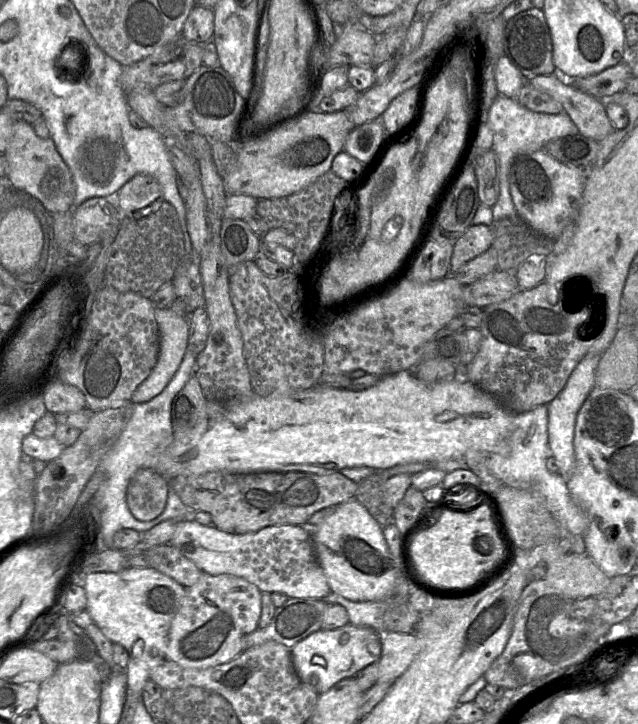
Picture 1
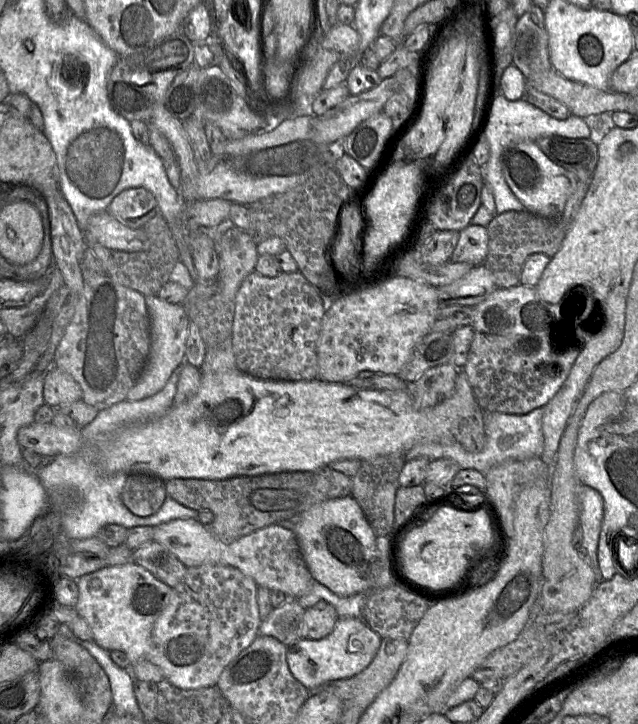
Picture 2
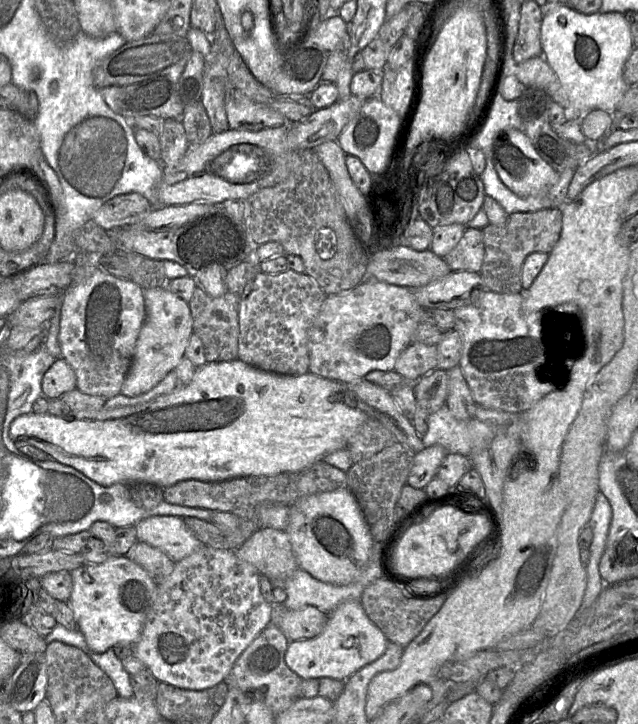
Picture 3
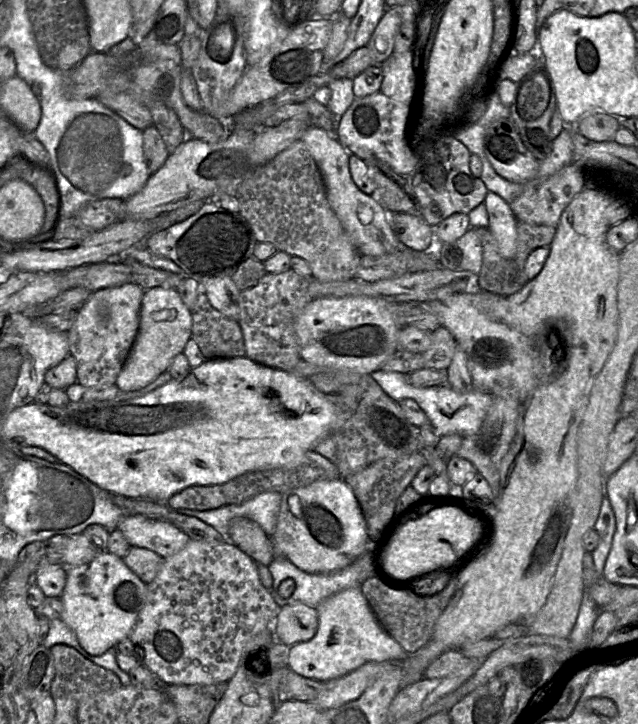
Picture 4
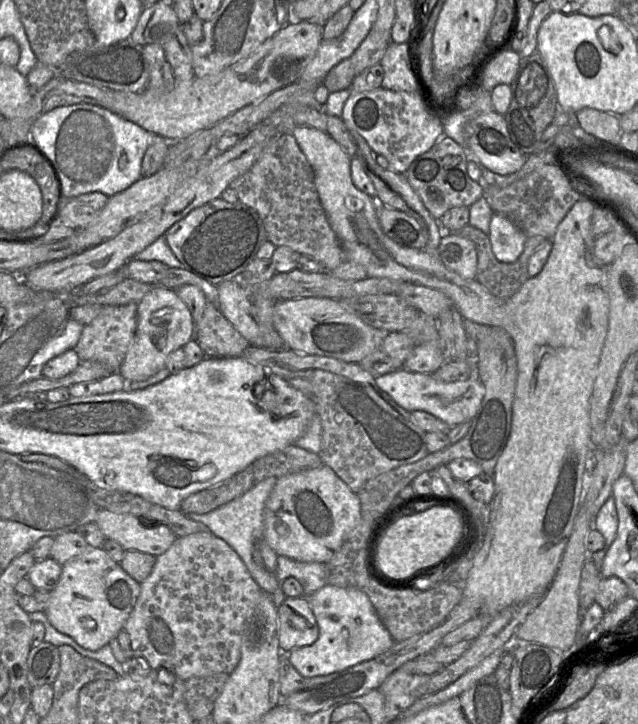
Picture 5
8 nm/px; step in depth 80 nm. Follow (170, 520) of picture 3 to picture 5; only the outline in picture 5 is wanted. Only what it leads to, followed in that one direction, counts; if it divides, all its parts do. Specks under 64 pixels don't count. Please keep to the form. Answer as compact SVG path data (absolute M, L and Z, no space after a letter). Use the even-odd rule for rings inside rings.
M99 509L95 523L107 539L118 542L125 551L136 550L155 557L166 552L178 538L166 525L151 523L130 513L117 513Z

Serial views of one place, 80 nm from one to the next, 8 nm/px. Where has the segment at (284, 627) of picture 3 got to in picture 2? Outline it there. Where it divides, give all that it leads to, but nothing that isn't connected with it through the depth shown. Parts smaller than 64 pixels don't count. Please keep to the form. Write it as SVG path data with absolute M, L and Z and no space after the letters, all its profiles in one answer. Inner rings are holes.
M319 601L306 608L300 626L300 635L306 639L321 639L329 635L339 619L334 606Z

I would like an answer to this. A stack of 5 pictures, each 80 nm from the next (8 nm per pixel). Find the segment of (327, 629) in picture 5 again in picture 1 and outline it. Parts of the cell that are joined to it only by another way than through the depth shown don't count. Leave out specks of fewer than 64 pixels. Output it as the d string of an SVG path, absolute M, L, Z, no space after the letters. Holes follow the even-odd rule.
M351 623L333 630L320 629L294 645L291 655L298 677L320 695L379 660L381 633Z

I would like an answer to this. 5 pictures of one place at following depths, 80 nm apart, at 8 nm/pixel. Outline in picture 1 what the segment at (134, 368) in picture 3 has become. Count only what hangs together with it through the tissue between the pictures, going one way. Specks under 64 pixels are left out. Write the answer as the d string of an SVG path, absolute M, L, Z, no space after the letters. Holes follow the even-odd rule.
M155 308L159 327L159 355L150 375L137 387L130 398L133 404L147 402L168 385L178 370L188 349L189 320L170 308Z

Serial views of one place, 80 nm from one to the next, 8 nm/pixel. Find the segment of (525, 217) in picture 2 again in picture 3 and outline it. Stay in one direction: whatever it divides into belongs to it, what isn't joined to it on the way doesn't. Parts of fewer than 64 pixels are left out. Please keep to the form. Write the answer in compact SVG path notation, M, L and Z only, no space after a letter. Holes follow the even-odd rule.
M547 208L533 212L515 212L508 215L505 223L489 223L482 229L485 256L480 275L485 289L504 293L520 293L522 269L528 255L534 252L550 254L558 242L562 230L562 211L560 208Z

